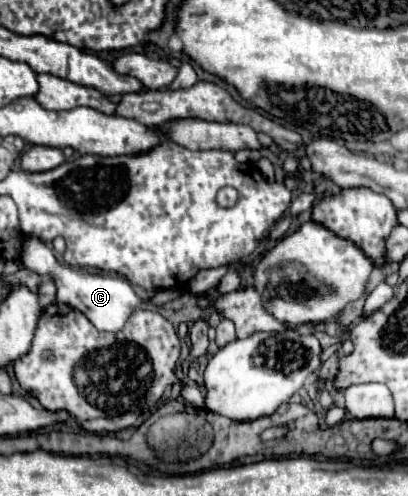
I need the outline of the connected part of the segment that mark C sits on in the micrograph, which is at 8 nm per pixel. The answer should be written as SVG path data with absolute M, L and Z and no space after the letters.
M27 237L27 241L23 243L21 261L27 269L43 277L47 275L57 287L57 301L73 309L79 309L99 331L119 331L129 319L129 315L141 303L141 299L135 295L133 287L125 281L125 278L110 272L91 273L79 267L69 267L65 263L59 265L53 251L35 237Z

